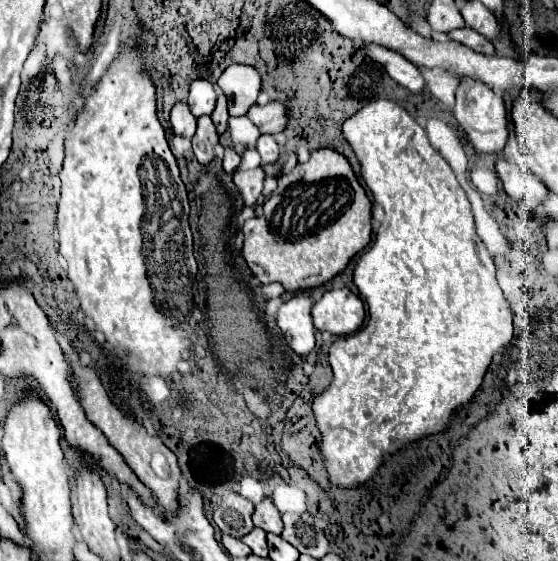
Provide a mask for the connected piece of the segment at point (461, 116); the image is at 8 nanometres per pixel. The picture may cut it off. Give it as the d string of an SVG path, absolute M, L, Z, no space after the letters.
M460 80L456 88L456 104L452 108L454 118L458 124L466 130L472 146L478 152L502 152L508 140L508 130L506 130L506 108L502 96L496 96L492 88L488 88L482 80Z

